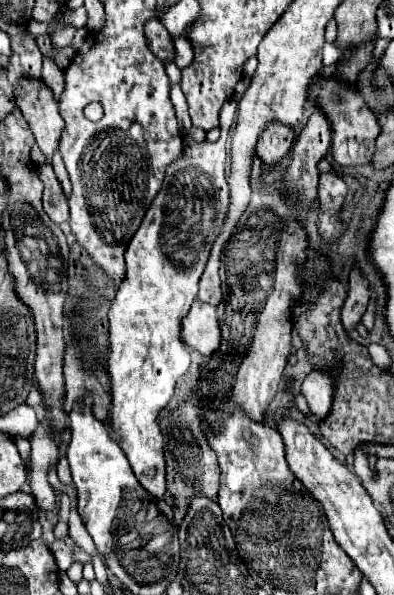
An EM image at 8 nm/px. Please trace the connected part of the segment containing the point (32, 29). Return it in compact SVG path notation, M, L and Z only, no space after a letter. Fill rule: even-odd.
M31 18L31 20L27 22L25 32L35 38L35 36L39 36L39 34L47 34L47 32L49 32L49 24L43 24L43 22L37 22L37 20Z

